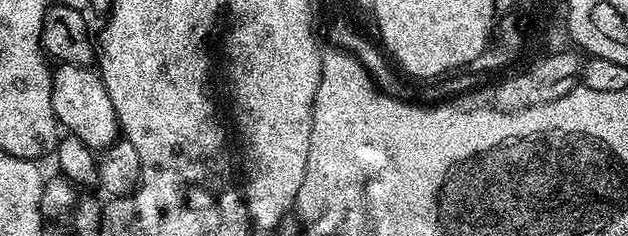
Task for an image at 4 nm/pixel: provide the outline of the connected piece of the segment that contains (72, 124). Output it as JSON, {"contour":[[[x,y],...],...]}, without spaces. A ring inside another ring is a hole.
{"contour":[[[57,64],[52,75],[52,103],[53,115],[59,124],[92,150],[102,150],[118,139],[120,124],[114,103],[110,103],[110,95],[106,95],[106,87],[95,68]]]}

